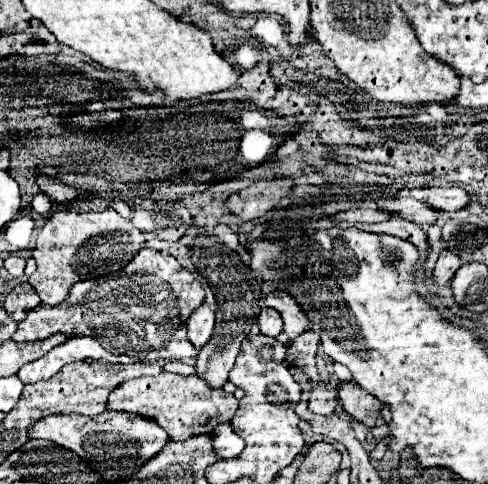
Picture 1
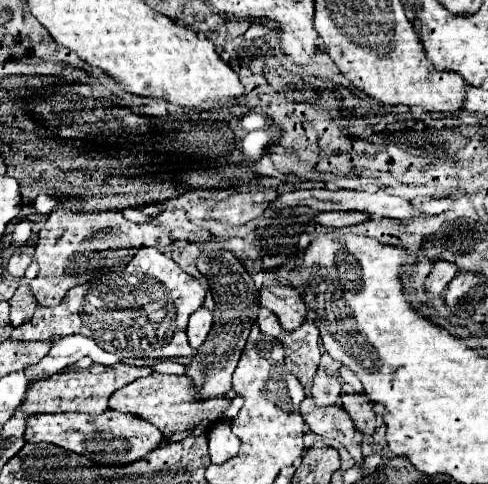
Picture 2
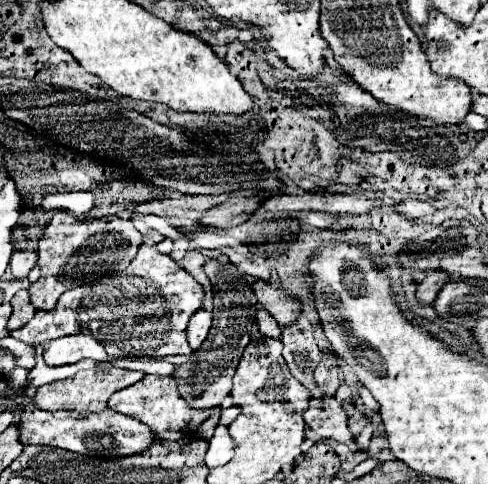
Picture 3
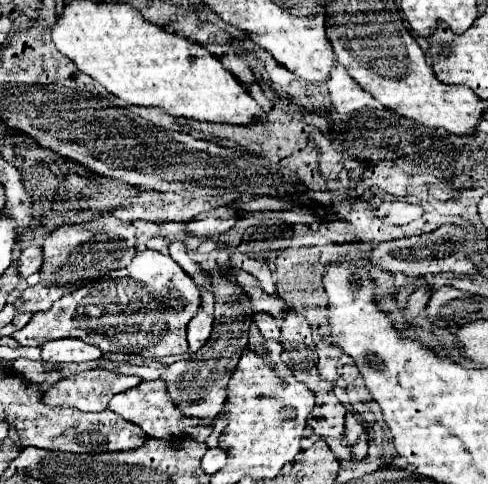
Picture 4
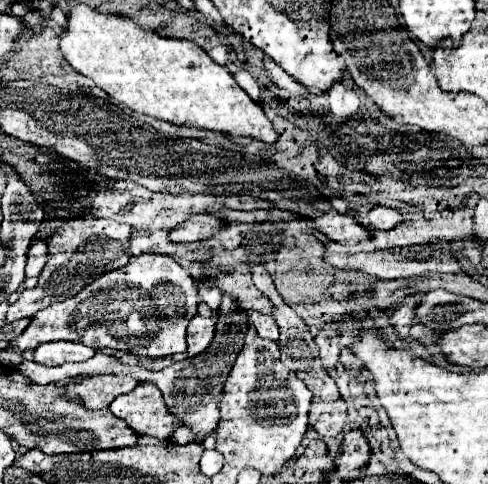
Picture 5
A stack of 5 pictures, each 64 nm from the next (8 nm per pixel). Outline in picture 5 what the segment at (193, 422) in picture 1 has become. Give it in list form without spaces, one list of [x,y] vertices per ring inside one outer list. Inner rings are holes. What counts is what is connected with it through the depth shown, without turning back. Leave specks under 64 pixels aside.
[[[138,384],[130,394],[118,396],[110,410],[122,418],[134,432],[148,434],[158,440],[170,438],[172,430],[180,426],[168,408],[164,408],[164,398],[156,384]]]

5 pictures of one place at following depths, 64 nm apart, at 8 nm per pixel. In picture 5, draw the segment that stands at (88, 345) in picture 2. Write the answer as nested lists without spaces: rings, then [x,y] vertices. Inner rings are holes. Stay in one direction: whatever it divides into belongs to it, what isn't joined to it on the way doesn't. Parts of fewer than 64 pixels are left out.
[[[48,342],[48,344],[40,344],[40,348],[34,350],[32,362],[44,366],[60,366],[64,362],[84,362],[94,354],[96,350],[80,342]]]

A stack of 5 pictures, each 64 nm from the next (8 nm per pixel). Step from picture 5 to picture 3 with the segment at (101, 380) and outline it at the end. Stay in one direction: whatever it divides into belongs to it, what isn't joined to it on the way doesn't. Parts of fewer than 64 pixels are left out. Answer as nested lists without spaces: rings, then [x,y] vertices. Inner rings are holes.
[[[110,364],[106,366],[94,366],[90,370],[80,370],[76,372],[72,378],[66,380],[58,380],[52,384],[46,384],[42,388],[38,388],[34,402],[38,404],[38,408],[48,410],[48,412],[56,412],[56,410],[76,410],[76,412],[100,412],[106,408],[108,398],[118,392],[124,390],[132,384],[136,384],[138,380],[144,378],[144,372],[132,372],[132,370],[120,370],[114,368]]]

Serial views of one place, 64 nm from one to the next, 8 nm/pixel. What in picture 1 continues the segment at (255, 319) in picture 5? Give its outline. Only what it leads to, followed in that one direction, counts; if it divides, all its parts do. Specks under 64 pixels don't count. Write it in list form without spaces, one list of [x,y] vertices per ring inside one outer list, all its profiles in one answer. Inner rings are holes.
[[[262,308],[258,314],[258,326],[260,326],[260,332],[264,332],[264,336],[276,338],[282,332],[280,314],[274,308]]]

